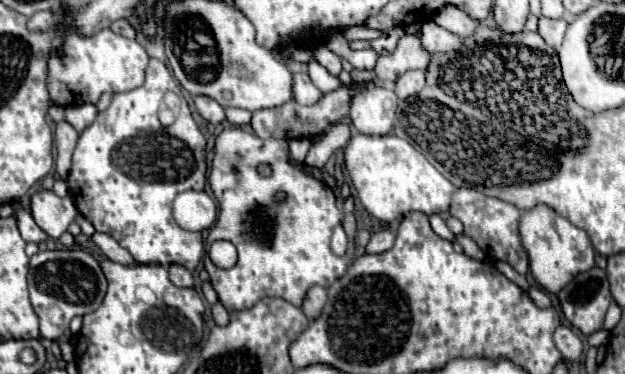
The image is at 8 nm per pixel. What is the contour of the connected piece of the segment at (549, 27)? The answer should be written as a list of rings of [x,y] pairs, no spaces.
[[[545,16],[539,18],[539,34],[553,48],[557,48],[563,42],[565,30],[567,30],[565,20],[551,20],[551,18],[545,18]]]

